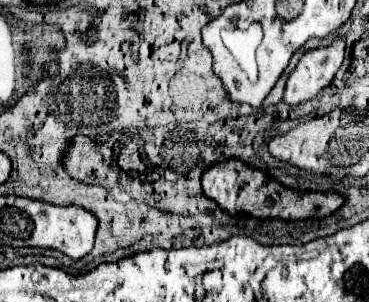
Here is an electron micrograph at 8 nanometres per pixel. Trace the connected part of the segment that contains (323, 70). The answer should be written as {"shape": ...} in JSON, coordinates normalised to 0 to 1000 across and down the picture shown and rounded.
{"shape":[[[911,132],[883,159],[856,159],[824,179],[780,258],[770,338],[780,351],[808,351],[846,331],[867,298],[894,285],[927,219],[932,152],[932,132]]]}

